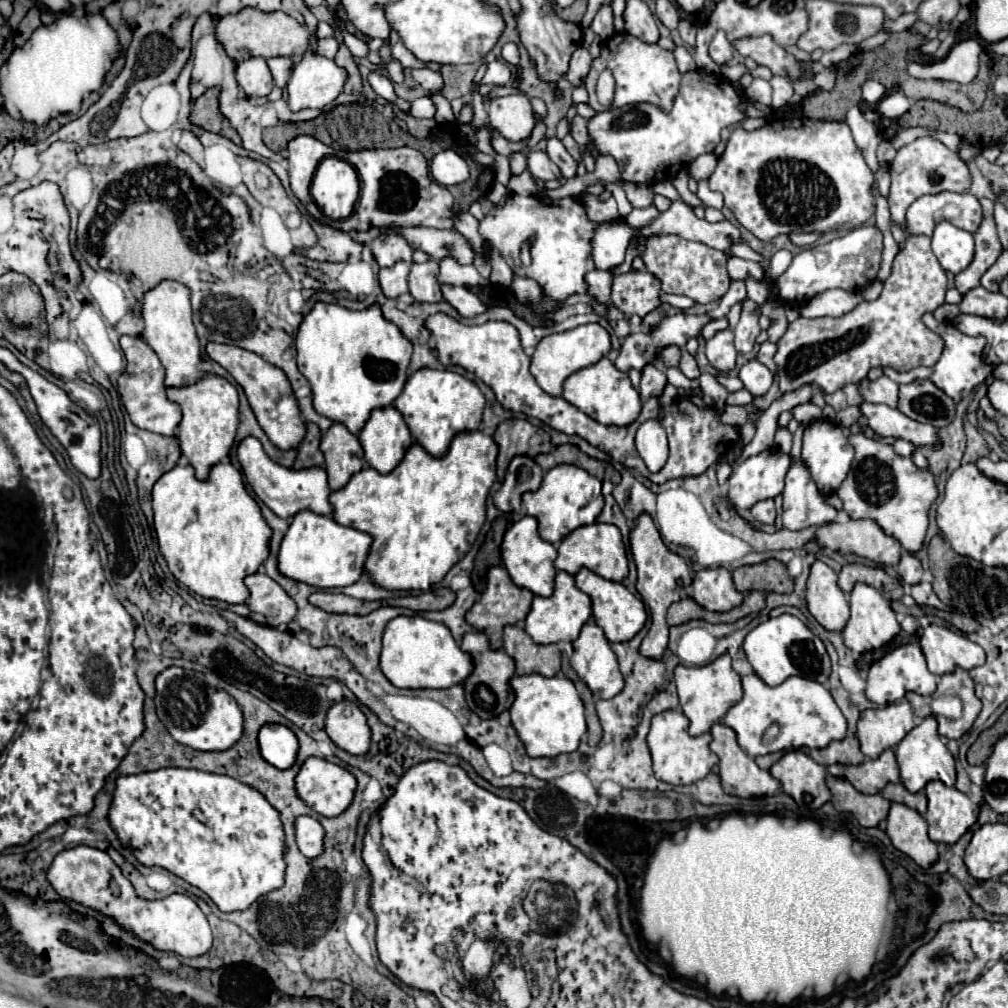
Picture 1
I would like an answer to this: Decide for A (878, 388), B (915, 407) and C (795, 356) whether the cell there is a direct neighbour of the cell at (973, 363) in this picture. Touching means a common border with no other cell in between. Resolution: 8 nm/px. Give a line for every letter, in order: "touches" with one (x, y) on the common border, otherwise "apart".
A: touches (891, 379)
B: touches (934, 385)
C: touches (922, 364)

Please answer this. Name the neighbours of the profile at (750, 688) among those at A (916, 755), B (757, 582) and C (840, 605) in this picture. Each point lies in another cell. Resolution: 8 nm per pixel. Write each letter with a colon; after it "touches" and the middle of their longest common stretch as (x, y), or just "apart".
A: apart
B: apart
C: apart

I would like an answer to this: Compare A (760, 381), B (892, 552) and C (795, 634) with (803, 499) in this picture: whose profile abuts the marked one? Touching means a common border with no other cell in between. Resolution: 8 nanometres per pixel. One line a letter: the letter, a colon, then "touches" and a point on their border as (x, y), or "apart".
A: apart
B: touches (825, 523)
C: apart

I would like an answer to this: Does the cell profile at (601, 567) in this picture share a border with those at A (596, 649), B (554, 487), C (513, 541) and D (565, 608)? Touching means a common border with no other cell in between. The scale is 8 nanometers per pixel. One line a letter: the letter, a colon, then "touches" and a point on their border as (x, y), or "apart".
A: apart
B: touches (575, 529)
C: touches (555, 559)
D: touches (566, 572)

